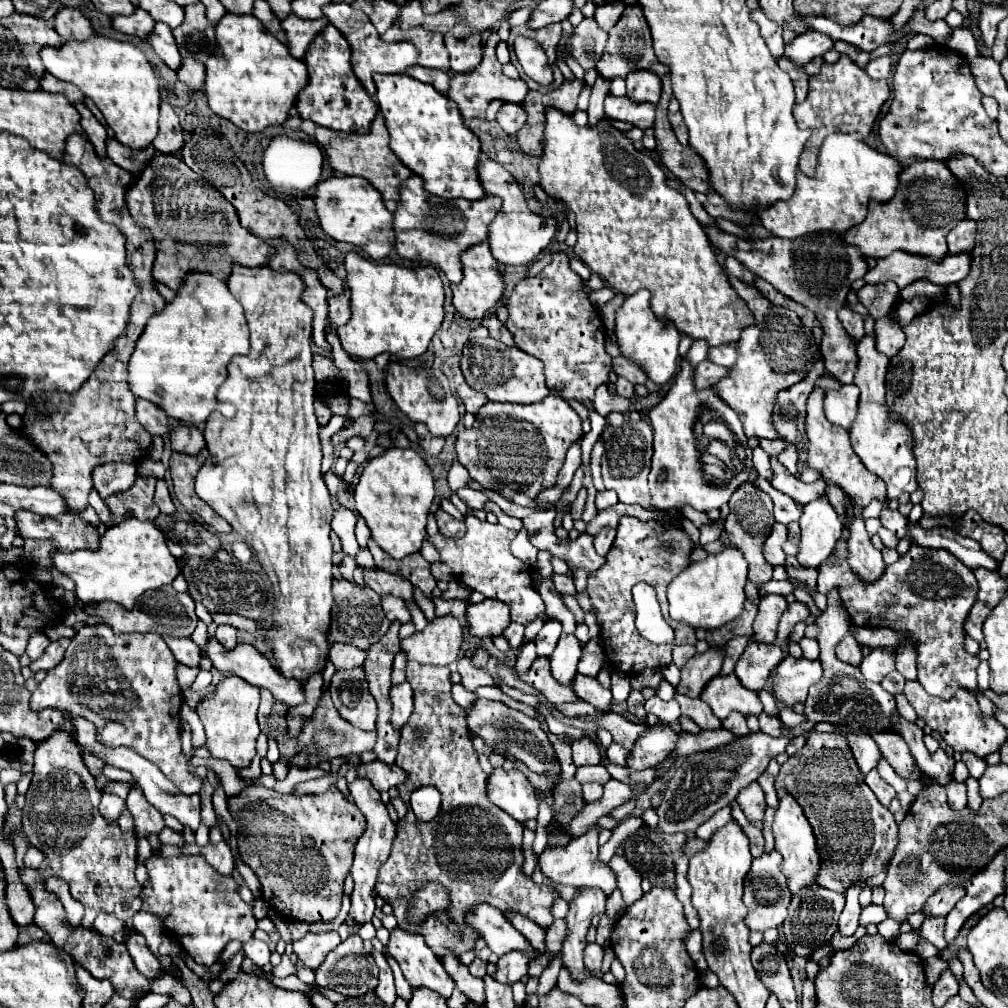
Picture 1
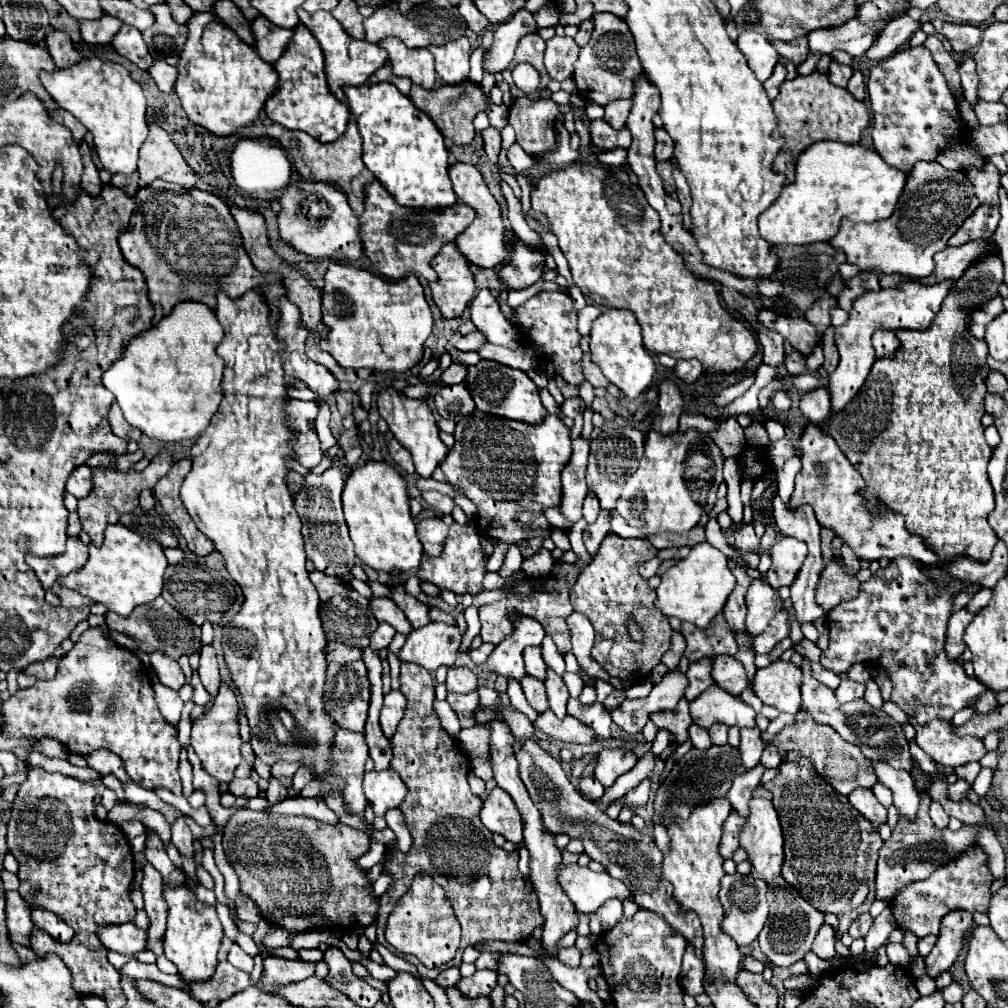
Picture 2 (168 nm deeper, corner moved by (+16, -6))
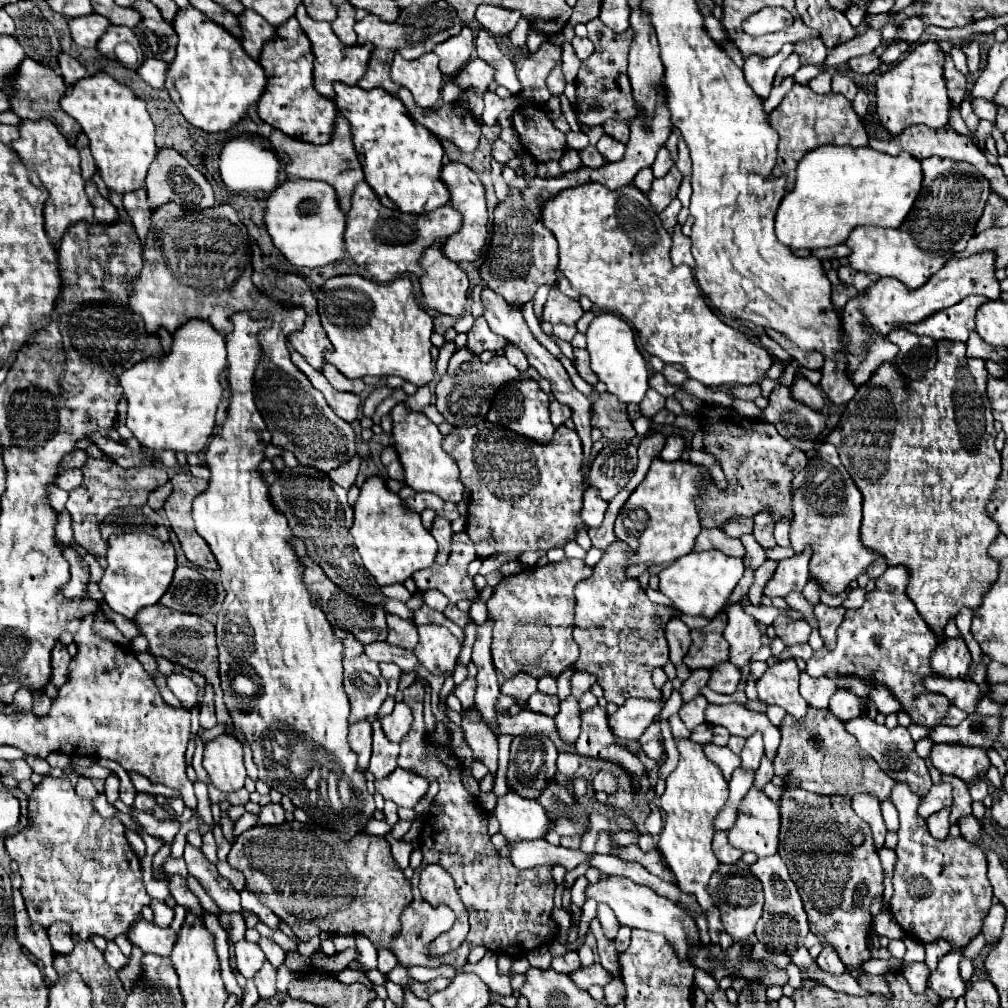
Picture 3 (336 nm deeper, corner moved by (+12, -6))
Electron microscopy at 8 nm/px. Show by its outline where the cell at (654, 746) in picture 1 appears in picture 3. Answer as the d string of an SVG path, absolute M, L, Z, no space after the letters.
M600 770L594 780L592 780L592 786L594 790L604 790L606 794L614 794L618 790L618 782L616 782L616 776L612 772L604 772Z

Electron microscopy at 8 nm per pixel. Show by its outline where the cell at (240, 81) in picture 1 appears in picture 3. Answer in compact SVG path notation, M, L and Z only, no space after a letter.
M196 8L180 10L174 28L178 32L178 48L166 76L166 90L170 98L192 126L204 132L230 130L264 94L264 70L244 52L238 38L230 36L230 32Z

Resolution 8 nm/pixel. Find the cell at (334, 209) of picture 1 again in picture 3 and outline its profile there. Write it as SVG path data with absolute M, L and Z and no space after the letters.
M286 180L270 194L264 222L274 246L298 268L318 268L338 262L346 256L346 214L340 210L334 188L326 182Z

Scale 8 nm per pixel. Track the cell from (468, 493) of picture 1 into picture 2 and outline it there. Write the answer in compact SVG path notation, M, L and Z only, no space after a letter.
M434 490L422 492L422 500L424 500L430 508L434 508L434 510L438 510L438 512L442 512L442 514L450 514L452 508L454 508L454 500L452 500L450 496L444 496L444 494L434 492Z

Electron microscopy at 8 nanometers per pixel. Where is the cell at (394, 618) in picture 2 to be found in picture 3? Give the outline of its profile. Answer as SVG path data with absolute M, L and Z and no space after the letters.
M396 614L386 616L388 622L388 642L406 650L412 650L418 644L418 630L412 620L400 618Z

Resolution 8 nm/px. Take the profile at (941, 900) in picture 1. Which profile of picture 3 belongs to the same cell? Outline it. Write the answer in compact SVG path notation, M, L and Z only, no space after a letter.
M896 782L890 798L900 812L890 914L906 934L924 944L942 938L950 942L952 948L966 946L982 930L992 906L992 886L986 878L984 854L972 848L962 836L946 840L932 838L924 818L918 814L920 796L914 794L908 784Z

